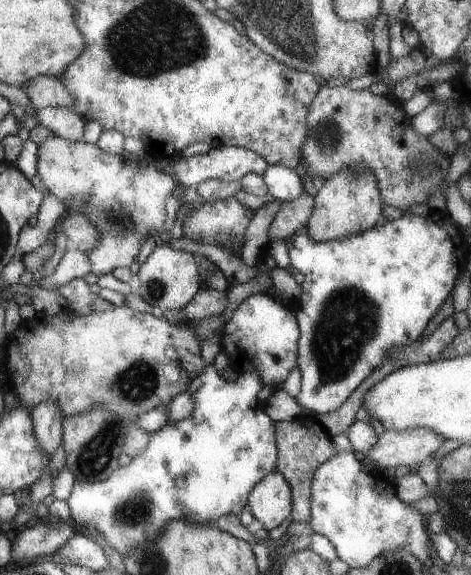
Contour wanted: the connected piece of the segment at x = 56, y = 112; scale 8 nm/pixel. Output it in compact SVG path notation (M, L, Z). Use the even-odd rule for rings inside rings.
M45 107L35 110L35 118L53 135L70 141L81 141L84 120L69 107Z

